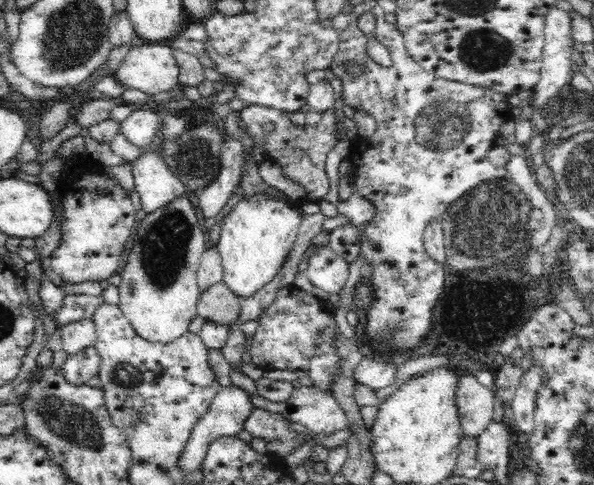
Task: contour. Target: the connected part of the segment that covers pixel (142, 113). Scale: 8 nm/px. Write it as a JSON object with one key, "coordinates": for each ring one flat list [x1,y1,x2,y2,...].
{"coordinates":[[151,104,134,107,131,114,120,124,119,132,132,145,146,148,161,126,162,117,162,114]]}

